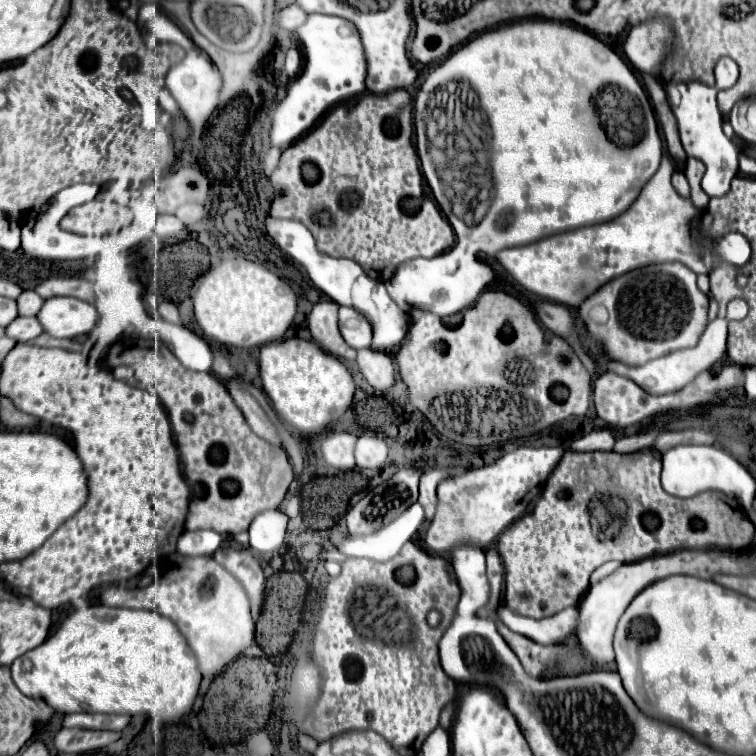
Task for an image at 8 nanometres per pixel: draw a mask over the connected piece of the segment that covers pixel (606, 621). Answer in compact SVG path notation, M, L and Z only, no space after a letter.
M678 550L672 554L662 554L662 556L652 556L640 562L632 564L622 564L618 570L614 570L610 576L602 578L598 584L590 586L590 590L584 594L580 600L578 608L578 646L584 654L590 658L612 666L614 664L614 652L612 652L612 636L616 630L616 622L628 608L628 604L638 596L646 586L650 586L656 580L674 576L674 574L688 574L696 578L712 578L712 574L724 572L724 574L750 574L752 568L748 566L746 558L738 556L736 552L722 552L722 550Z

